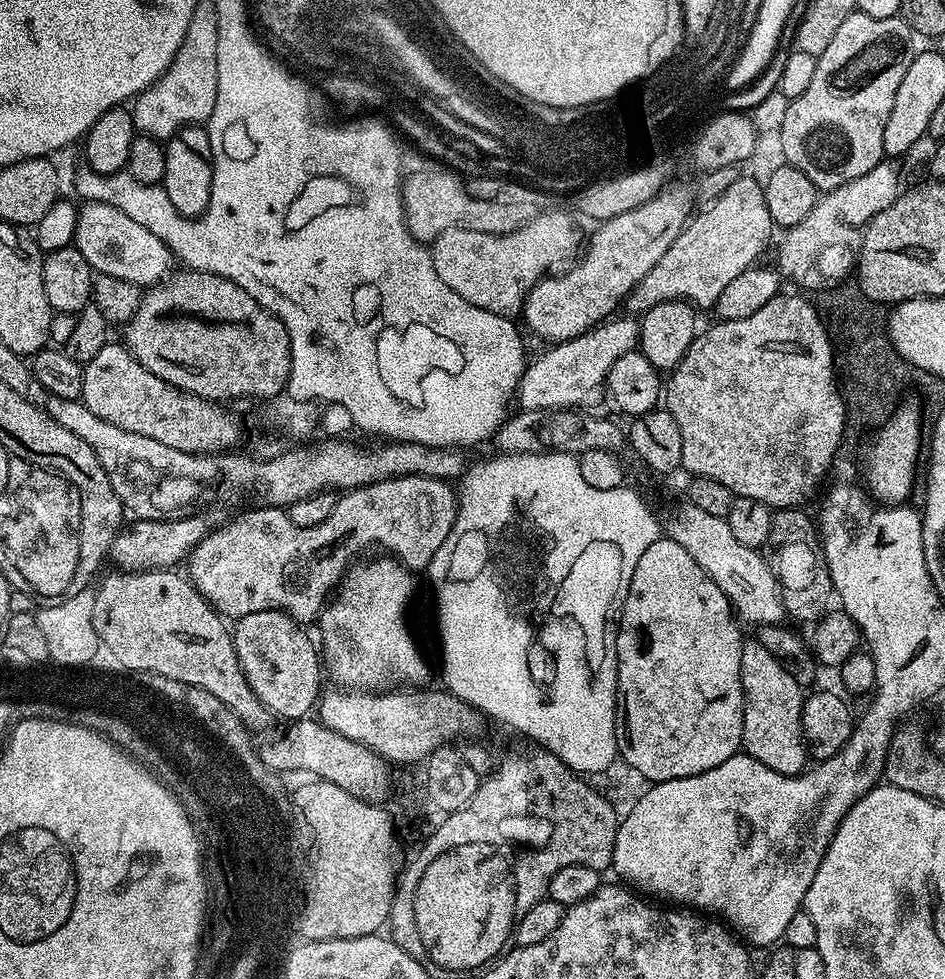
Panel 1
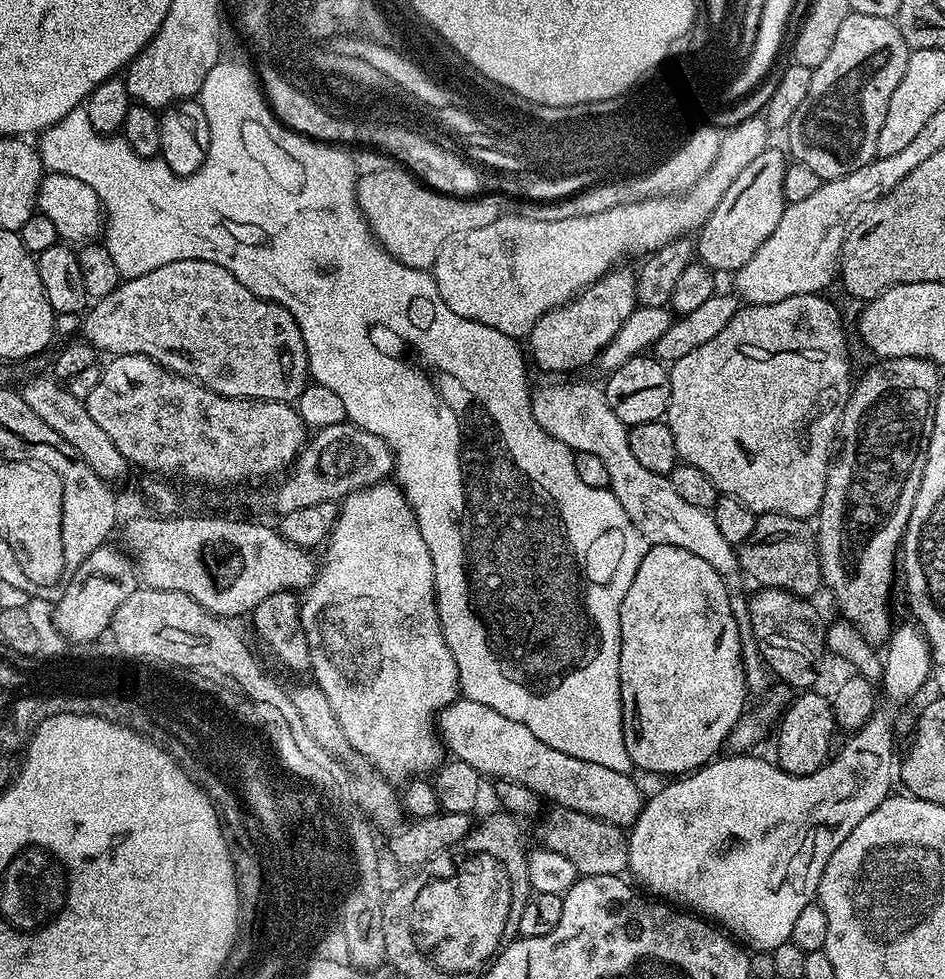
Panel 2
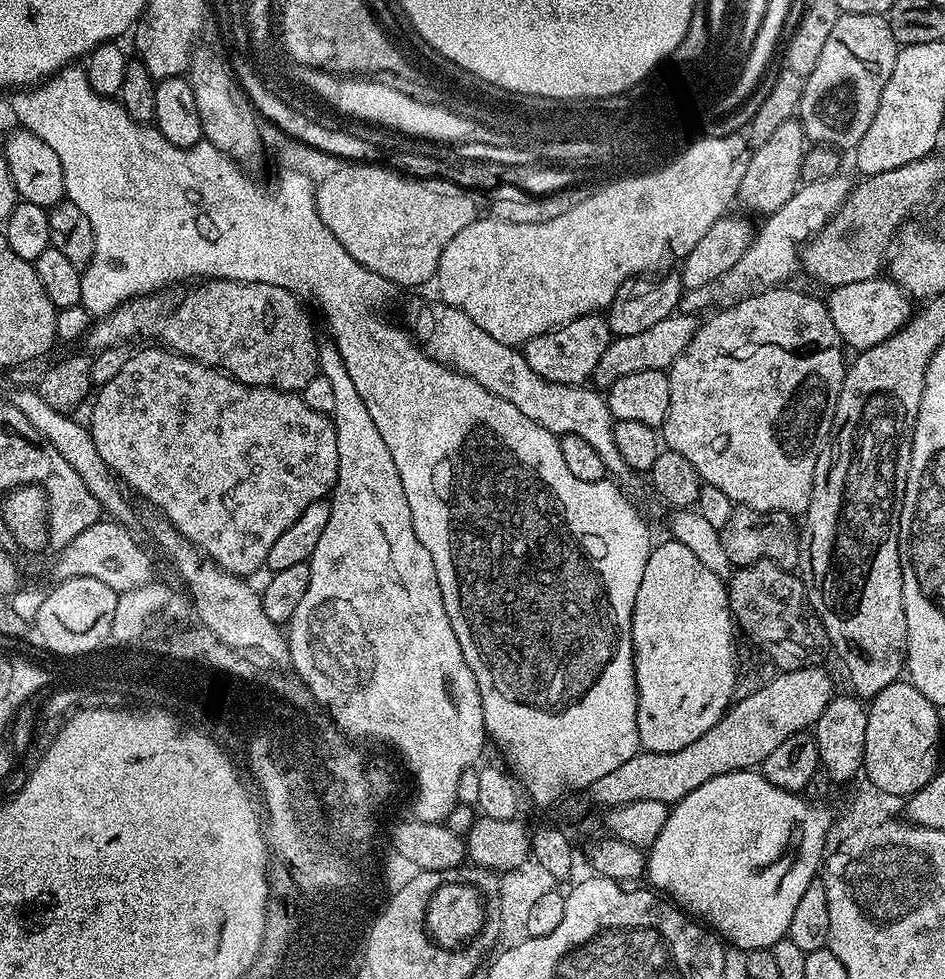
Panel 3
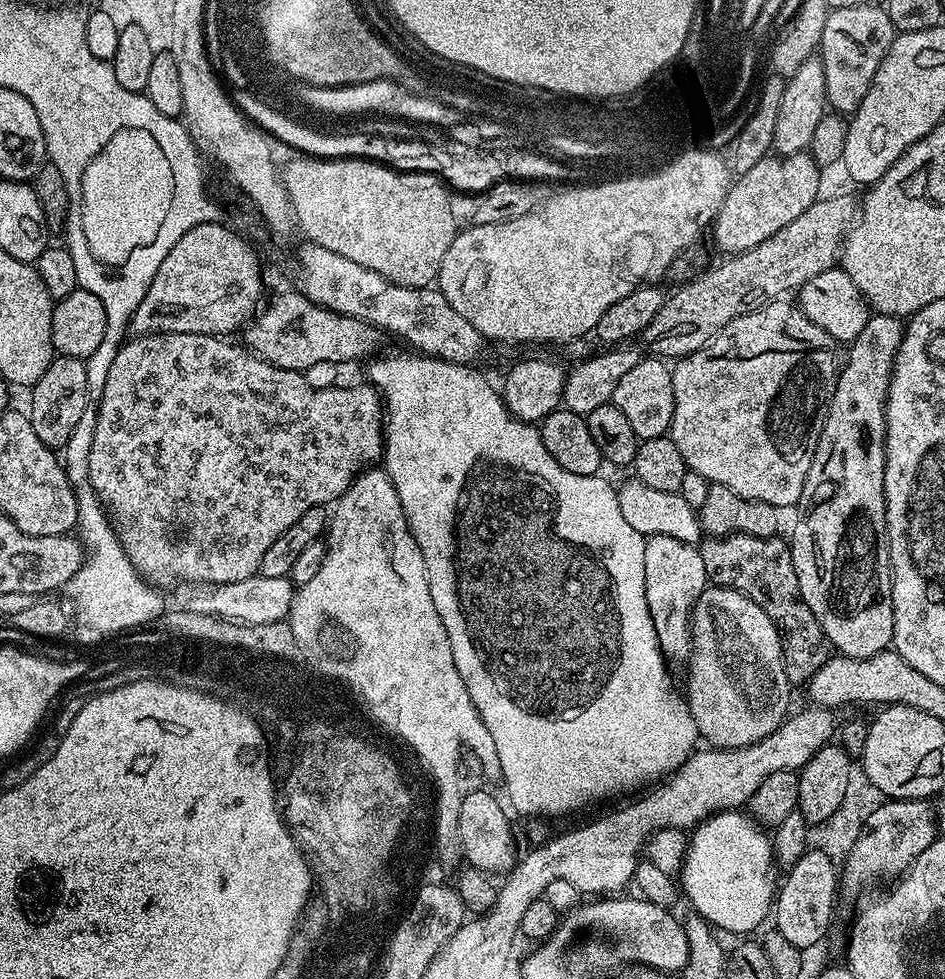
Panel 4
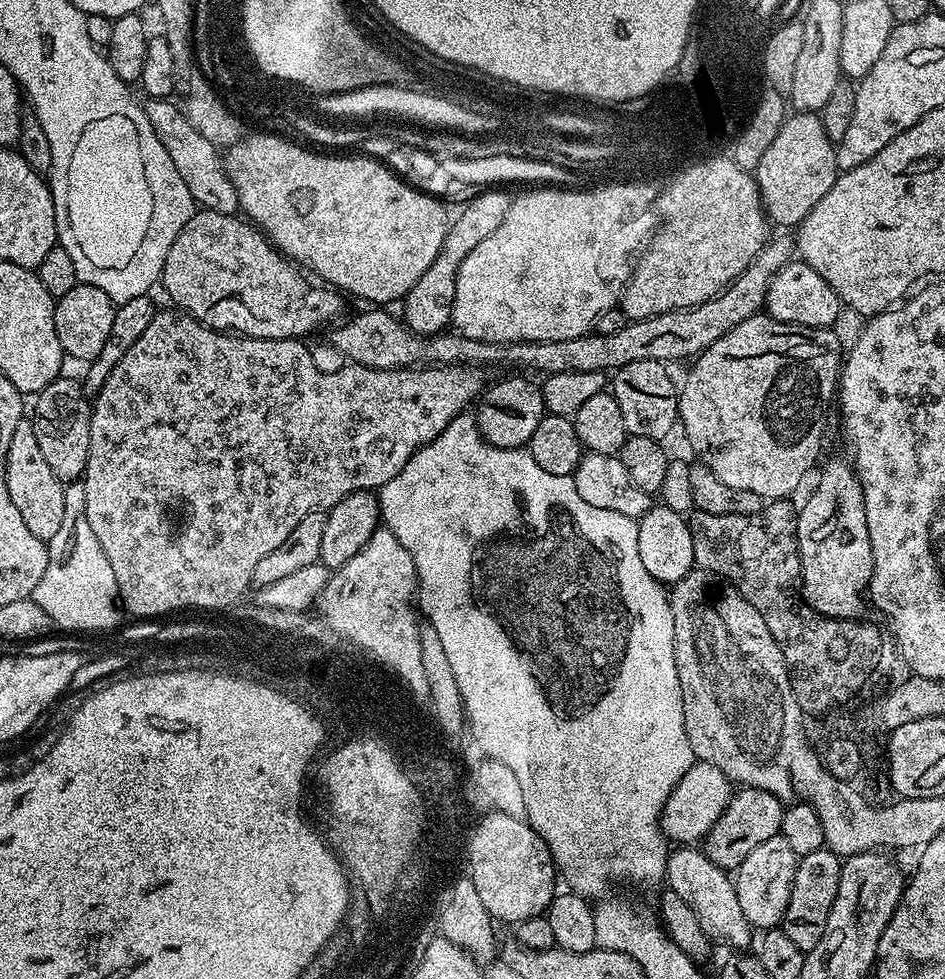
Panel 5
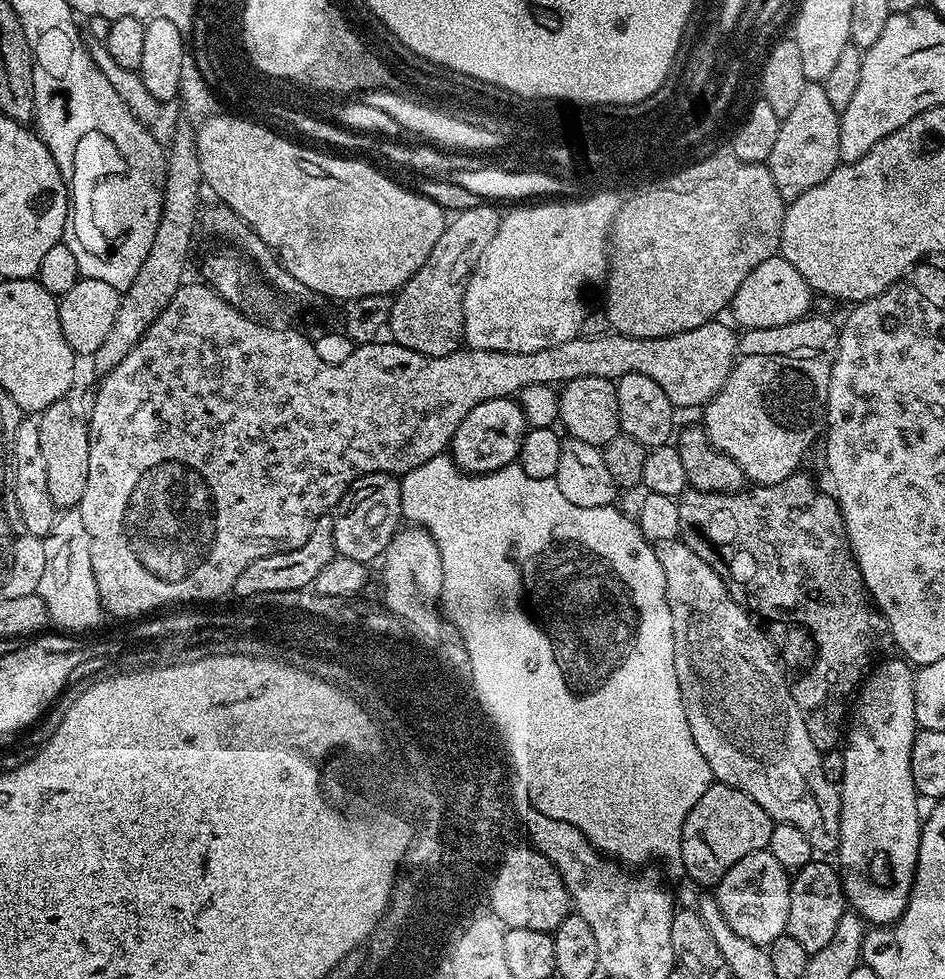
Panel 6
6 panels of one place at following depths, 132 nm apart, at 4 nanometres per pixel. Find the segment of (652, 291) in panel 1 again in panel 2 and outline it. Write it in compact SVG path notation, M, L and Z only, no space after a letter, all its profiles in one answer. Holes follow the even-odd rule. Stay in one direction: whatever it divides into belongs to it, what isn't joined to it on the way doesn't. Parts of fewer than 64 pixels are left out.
M770 146L758 154L758 158L754 158L754 162L750 162L750 166L746 166L746 170L742 170L742 174L730 182L730 190L722 194L722 202L714 206L714 214L710 214L703 228L699 229L694 240L694 252L699 263L711 268L713 273L734 274L746 266L746 262L754 258L758 246L762 246L762 242L774 234L774 226L778 226L778 218L782 218L786 207L782 178L786 178L789 161L781 152L776 146Z

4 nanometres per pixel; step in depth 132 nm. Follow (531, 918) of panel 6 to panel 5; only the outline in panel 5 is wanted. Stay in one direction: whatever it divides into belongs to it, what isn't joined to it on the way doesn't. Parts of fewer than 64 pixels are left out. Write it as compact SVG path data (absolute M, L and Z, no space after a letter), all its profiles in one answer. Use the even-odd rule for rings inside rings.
M495 810L485 811L484 814L477 824L475 821L471 825L468 836L470 875L474 882L474 890L478 890L478 898L482 898L482 906L486 906L493 921L505 920L509 926L521 924L526 918L545 915L552 904L553 896L558 892L558 887L556 888L558 869L552 859L552 851L527 820Z

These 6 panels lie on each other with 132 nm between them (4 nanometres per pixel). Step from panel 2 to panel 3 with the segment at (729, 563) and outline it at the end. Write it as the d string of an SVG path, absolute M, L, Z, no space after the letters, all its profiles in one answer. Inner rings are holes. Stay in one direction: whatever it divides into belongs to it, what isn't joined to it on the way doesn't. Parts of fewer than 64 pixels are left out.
M443 302L435 303L422 305L413 314L410 327L416 343L431 360L456 369L478 382L478 386L486 386L486 390L498 394L498 398L506 398L506 402L510 402L510 406L518 406L530 422L538 422L538 426L550 430L556 437L578 435L584 438L594 446L613 477L629 475L630 470L626 462L622 462L622 454L618 454L618 446L614 443L612 411L608 408L607 399L595 387L554 384L534 374L519 347L490 338L490 334L486 334L486 330L482 330L482 326L462 310Z

